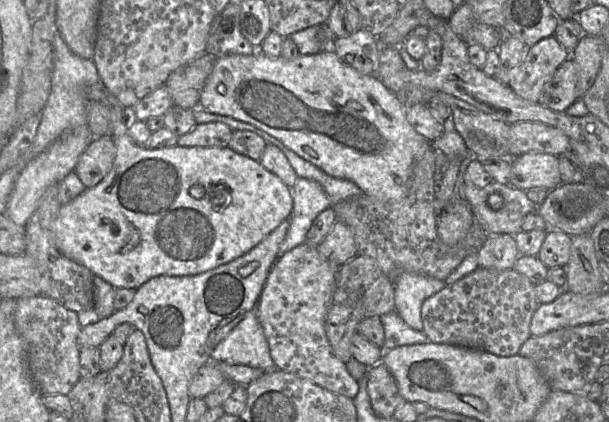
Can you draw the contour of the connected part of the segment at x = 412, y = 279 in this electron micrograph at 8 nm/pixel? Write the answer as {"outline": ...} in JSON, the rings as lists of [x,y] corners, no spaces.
{"outline":[[[403,271],[394,281],[395,312],[416,331],[423,331],[421,308],[423,302],[441,291],[447,284],[422,274]]]}

